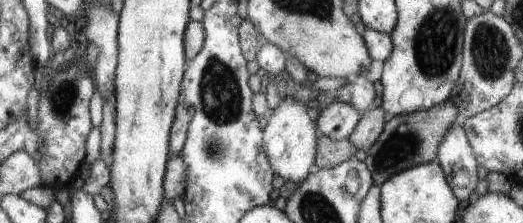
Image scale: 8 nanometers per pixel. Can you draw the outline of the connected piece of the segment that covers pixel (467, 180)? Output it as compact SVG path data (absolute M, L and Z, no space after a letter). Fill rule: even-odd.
M451 123L451 129L447 129L447 135L439 141L439 147L435 160L442 166L446 180L453 190L459 203L465 203L467 195L476 187L475 169L477 159L471 149L469 139L465 139L466 130L459 123Z

